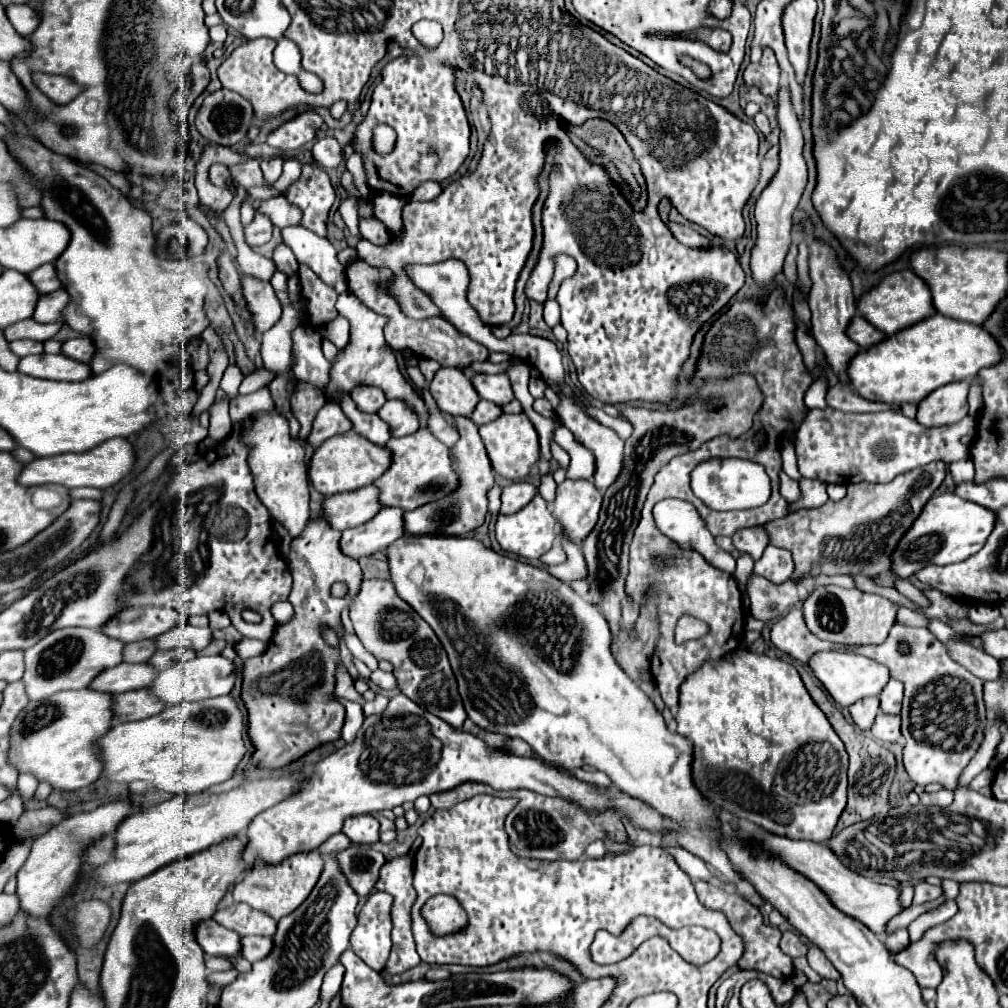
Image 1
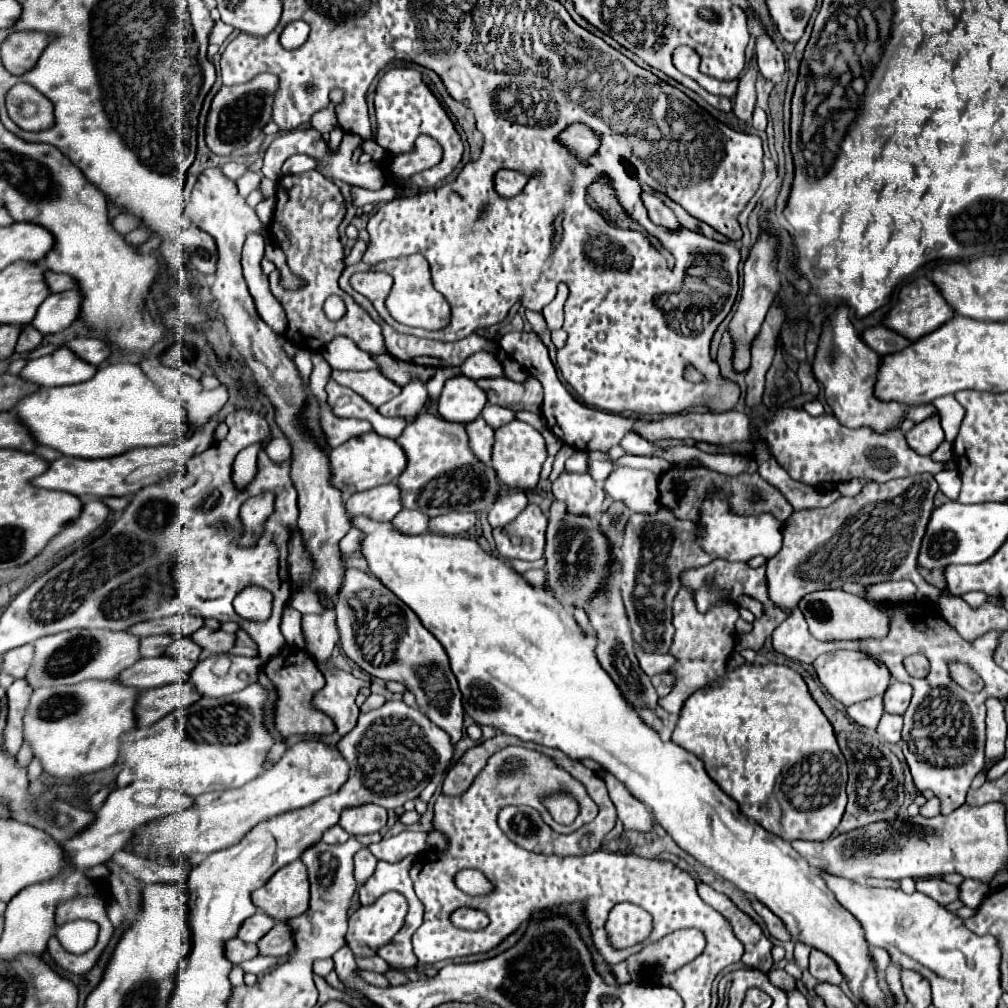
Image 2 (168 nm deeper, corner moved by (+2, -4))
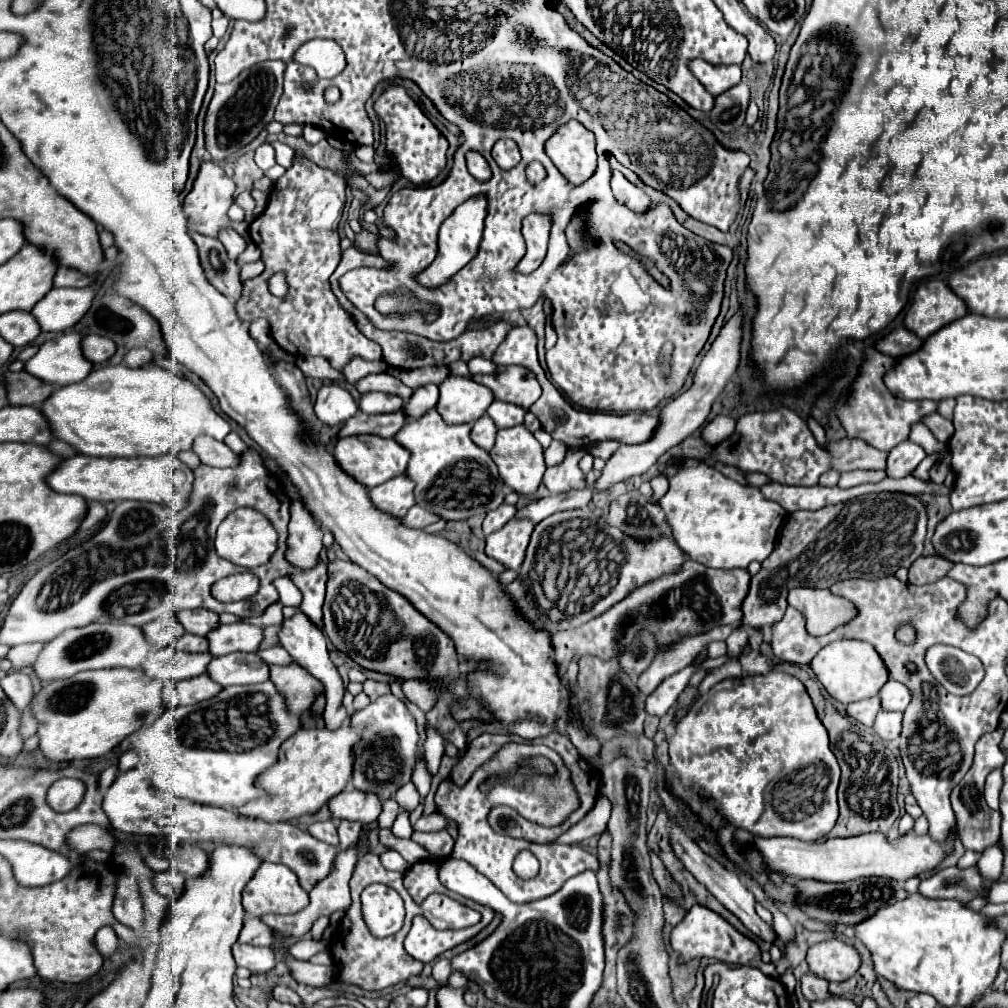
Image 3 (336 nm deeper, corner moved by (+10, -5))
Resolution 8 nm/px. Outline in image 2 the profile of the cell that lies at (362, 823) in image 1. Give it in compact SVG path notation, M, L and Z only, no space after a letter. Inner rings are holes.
M362 805L360 809L346 809L338 825L348 835L360 837L360 835L378 833L386 825L386 819L388 819L386 809L382 809L380 805Z

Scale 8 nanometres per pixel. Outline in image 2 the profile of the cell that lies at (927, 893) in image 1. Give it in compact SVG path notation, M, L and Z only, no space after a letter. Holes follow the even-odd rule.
M918 879L916 881L916 889L922 891L924 895L932 897L934 901L938 901L940 905L948 905L950 901L958 899L958 887L956 885L948 885L942 879Z

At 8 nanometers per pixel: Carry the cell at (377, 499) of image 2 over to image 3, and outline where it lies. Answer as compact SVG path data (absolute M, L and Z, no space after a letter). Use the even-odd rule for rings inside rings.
M396 476L370 490L370 500L380 510L402 518L414 504L414 482L408 476Z

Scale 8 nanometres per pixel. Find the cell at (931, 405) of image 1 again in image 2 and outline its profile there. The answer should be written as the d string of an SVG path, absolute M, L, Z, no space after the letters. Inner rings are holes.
M934 413L932 417L916 423L906 433L906 441L916 453L930 455L944 441L944 431L940 427L940 413Z

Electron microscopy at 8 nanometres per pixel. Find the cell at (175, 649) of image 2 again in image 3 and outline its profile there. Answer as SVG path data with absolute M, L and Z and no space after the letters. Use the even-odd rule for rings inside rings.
M184 634L174 646L178 650L184 650L184 652L206 652L208 650L208 640L206 640L206 636Z

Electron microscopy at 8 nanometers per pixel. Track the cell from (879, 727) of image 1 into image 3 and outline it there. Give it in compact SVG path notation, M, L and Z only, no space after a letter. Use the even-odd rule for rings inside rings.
M880 712L874 722L874 732L882 740L896 740L902 732L902 714L900 712Z

